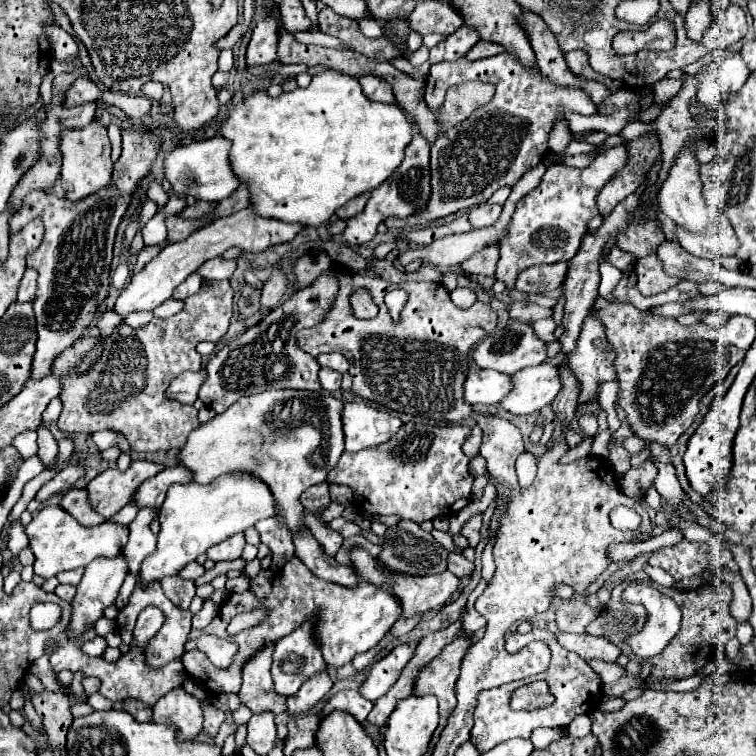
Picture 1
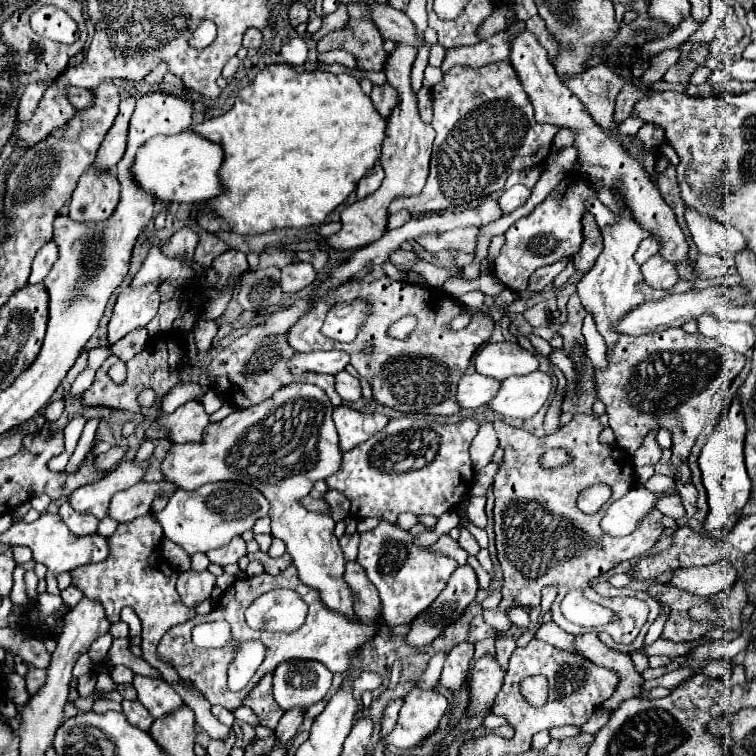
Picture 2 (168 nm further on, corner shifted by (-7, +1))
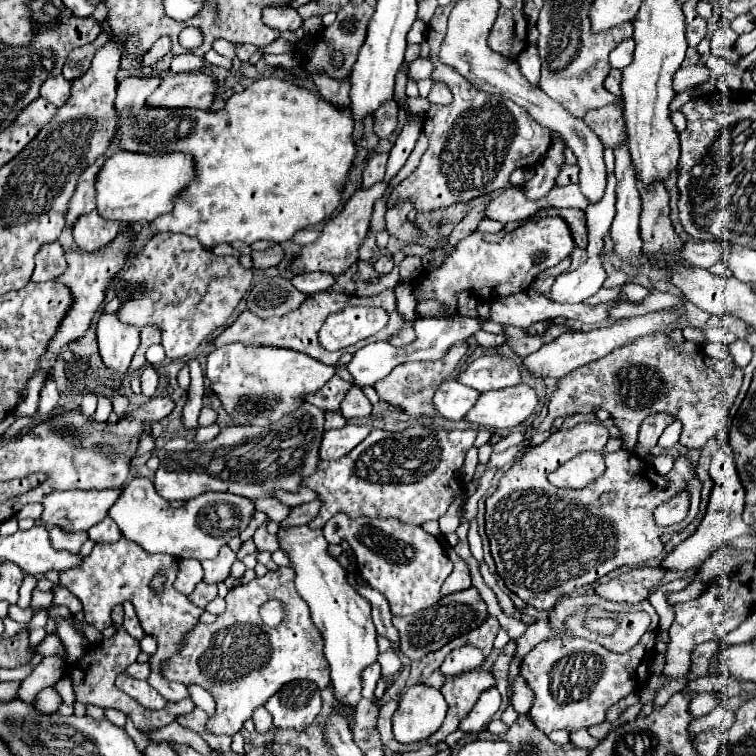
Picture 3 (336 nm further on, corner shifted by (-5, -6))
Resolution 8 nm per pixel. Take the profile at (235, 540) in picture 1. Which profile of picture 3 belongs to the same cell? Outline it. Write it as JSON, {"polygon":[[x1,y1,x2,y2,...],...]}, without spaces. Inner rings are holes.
{"polygon":[[226,545,218,551,218,555,210,561,202,561,204,567,204,583,220,583,230,575,230,567,236,561,236,553,230,551]]}

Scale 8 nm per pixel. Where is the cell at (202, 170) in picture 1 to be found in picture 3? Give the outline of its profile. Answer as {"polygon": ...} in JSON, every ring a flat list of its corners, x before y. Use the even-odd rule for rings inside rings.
{"polygon":[[112,153,96,177,96,211,104,219,120,223,150,223,172,209,172,199,194,179,194,161,184,153,144,155]]}

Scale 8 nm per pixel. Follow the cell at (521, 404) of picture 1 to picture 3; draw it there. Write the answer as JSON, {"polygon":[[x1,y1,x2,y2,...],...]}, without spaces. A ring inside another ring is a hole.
{"polygon":[[520,383,500,391,480,393,476,405,470,409,470,413,466,413,464,419,482,427,512,429,526,421,536,405,536,391]]}

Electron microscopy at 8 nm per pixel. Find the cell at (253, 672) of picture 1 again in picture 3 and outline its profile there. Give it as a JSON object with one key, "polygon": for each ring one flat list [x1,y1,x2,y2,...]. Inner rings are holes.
{"polygon":[[258,707,258,709,254,711,252,721,254,721,254,725,256,725,256,733,266,733,266,731,270,731,270,729,274,727,274,725,272,725,272,717,270,717,270,713,266,713,264,707]]}

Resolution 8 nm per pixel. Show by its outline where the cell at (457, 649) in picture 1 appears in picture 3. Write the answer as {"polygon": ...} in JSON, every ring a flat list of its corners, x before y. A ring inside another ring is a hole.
{"polygon":[[464,645,460,649,454,649,442,663,440,671,446,675,446,677,454,677,462,671,472,671,476,669,478,665,482,665,482,661,486,659,486,655,474,647,474,645]]}

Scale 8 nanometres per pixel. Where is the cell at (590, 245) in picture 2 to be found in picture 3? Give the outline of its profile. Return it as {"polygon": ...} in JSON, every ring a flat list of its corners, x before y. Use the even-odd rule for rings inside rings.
{"polygon":[[542,209,540,213,532,215,528,221,534,221,534,219,540,219,540,217,546,217,546,215,558,215,562,217,570,231,572,231,572,239,576,241,578,247,586,247,588,245,588,239,586,239,586,219,584,219,584,211,580,209]]}

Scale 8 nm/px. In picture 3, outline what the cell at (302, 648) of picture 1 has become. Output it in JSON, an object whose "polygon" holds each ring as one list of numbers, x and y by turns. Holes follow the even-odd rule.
{"polygon":[[294,681,270,697,264,707,274,717,278,729,304,731,320,713,322,699,312,681]]}

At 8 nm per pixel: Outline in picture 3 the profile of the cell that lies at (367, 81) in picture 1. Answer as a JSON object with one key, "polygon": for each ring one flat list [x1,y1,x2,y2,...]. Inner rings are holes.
{"polygon":[[386,101,380,105,380,109,374,113,374,133,378,139,388,139,396,125,398,125,398,105,396,101]]}

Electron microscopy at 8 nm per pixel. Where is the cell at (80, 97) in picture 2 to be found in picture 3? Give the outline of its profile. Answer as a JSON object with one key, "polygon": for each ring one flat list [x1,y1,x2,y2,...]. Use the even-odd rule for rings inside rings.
{"polygon":[[62,75,58,77,50,77,44,81,42,89,40,89,40,95,46,97,50,103,54,103,56,107,64,105,70,97,70,81,66,81]]}

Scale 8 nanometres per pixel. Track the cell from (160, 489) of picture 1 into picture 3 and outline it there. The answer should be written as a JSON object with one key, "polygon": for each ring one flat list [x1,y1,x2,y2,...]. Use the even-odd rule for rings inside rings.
{"polygon":[[106,517,104,521,100,521,98,525,88,529,88,539,94,541,94,543,114,543,120,537,122,537,122,533,120,533,118,525,110,517]]}

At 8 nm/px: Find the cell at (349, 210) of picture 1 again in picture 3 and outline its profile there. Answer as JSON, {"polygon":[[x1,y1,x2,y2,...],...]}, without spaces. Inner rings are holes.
{"polygon":[[378,153,378,155,370,157,370,161,368,161,368,165,366,165,364,173,362,173,362,177,364,177,362,187,370,187,370,185,374,185,378,181,384,181,386,163,388,163,388,153]]}

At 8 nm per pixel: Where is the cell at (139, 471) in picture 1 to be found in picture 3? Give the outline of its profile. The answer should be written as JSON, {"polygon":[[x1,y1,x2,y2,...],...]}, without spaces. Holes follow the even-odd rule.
{"polygon":[[120,489,104,491,54,491,42,499,42,521,64,531,88,531,100,523,110,505,118,499]]}

